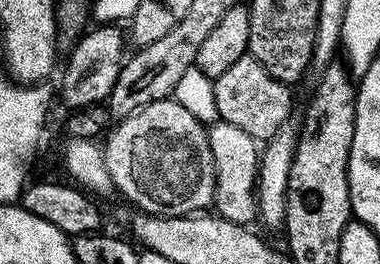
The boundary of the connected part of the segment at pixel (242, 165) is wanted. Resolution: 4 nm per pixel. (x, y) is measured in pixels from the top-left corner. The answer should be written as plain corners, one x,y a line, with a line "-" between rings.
221,120
214,122
208,133
214,157
214,206
217,213
230,222
253,223
256,218
259,143
244,129

